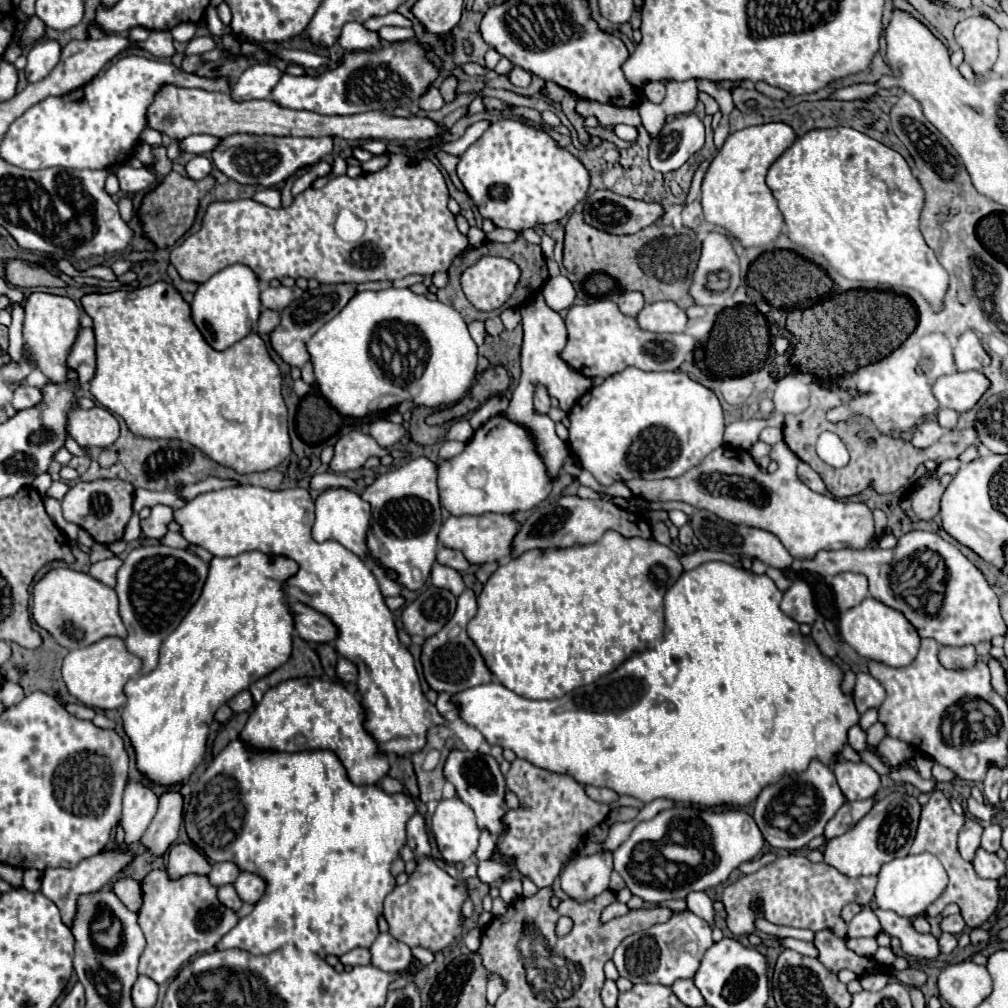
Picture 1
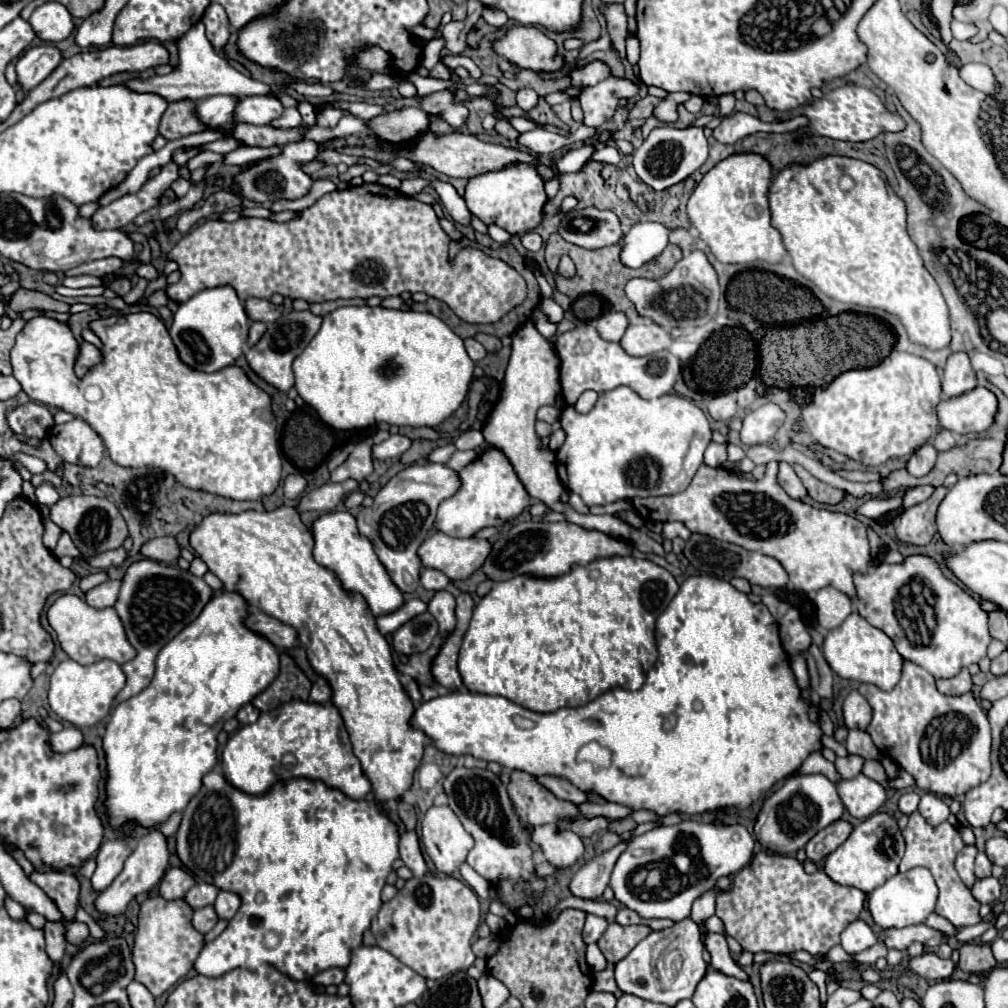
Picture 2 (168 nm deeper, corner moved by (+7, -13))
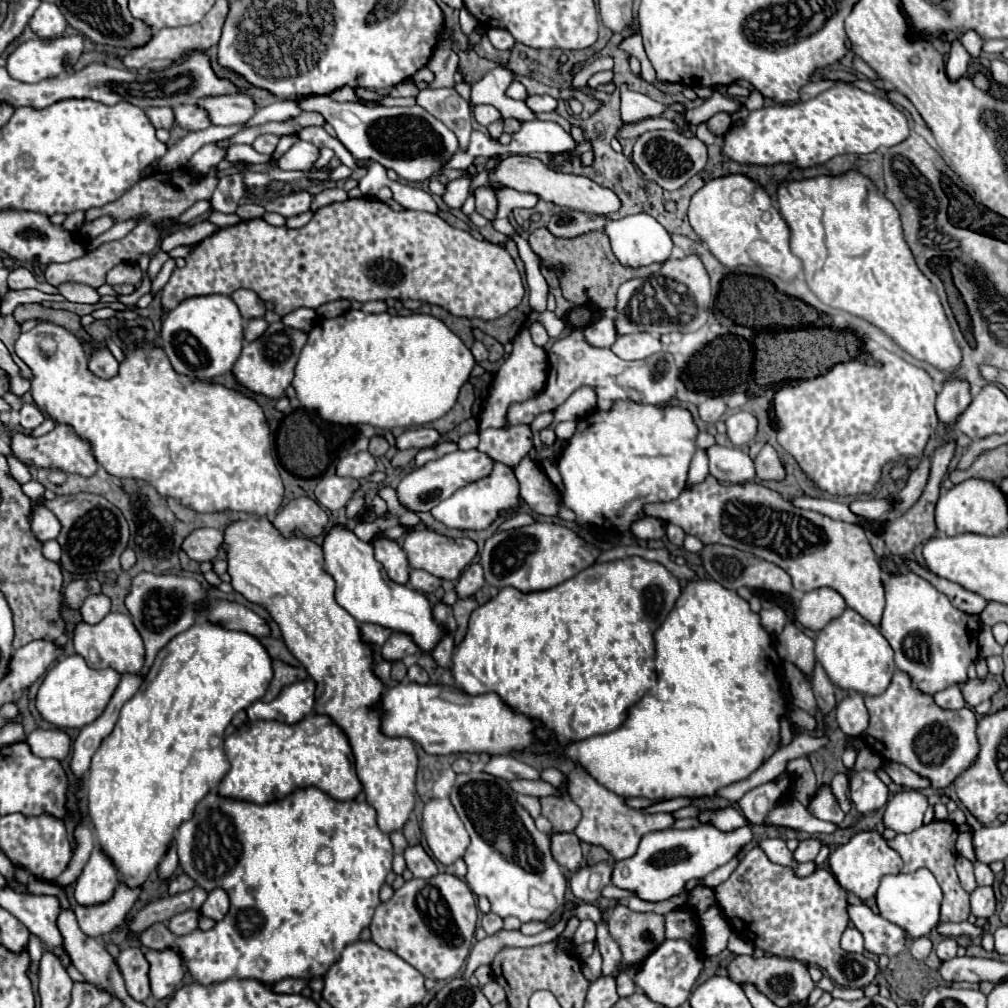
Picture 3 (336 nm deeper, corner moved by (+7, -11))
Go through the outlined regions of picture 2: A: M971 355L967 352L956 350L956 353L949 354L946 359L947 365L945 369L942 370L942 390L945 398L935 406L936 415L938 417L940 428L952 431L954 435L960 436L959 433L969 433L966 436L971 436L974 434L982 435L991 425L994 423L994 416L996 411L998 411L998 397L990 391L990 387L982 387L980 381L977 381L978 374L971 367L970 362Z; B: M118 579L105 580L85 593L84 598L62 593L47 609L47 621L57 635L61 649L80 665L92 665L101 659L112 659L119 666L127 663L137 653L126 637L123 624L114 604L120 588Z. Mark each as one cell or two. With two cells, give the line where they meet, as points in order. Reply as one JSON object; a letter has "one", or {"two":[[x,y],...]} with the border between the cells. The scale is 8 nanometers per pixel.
{"A":{"two":[[979,384],[955,396],[945,397]]},"B":{"two":[[83,599],[96,608],[113,606]]}}

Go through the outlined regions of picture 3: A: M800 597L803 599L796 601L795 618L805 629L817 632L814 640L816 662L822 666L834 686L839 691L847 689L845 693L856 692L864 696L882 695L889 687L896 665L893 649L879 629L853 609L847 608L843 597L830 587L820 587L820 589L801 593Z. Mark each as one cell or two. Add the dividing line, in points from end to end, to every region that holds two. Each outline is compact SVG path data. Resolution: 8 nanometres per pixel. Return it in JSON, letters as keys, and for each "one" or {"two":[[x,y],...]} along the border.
{"A":{"two":[[846,607],[832,619],[817,632]]}}

